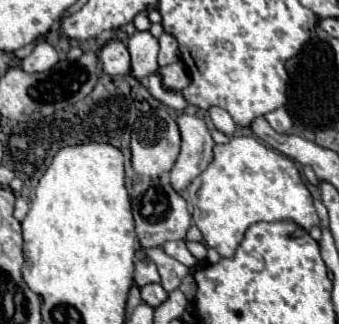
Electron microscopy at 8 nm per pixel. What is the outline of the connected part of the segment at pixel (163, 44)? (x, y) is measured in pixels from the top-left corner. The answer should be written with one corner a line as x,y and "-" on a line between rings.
162,33
162,37
158,39
160,41
160,55
158,55
158,65
160,67
166,67
170,63
176,63
180,57
178,57
178,43
172,35
166,35

